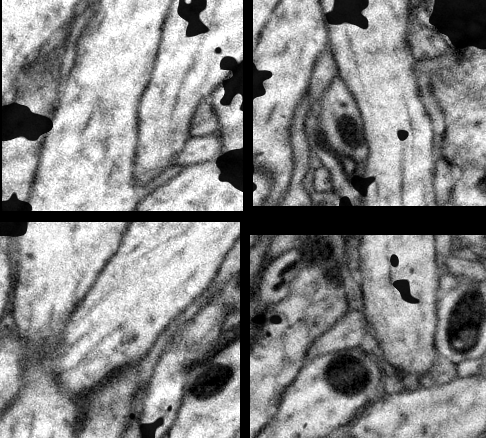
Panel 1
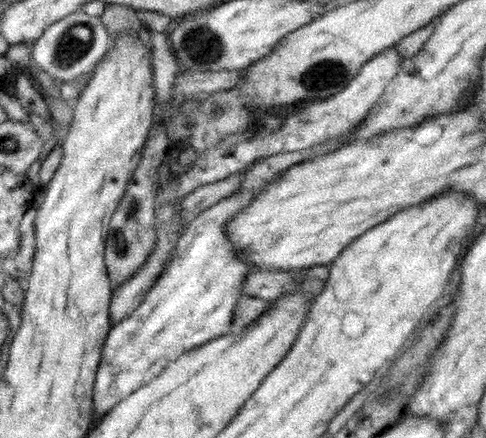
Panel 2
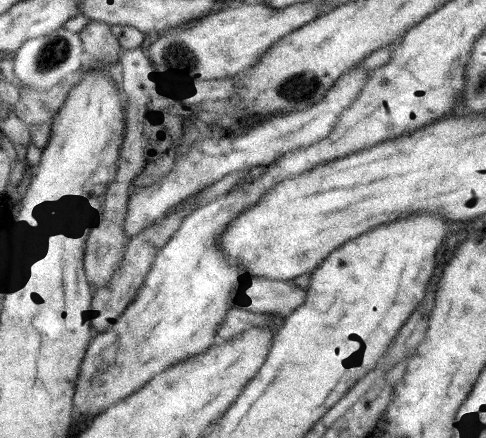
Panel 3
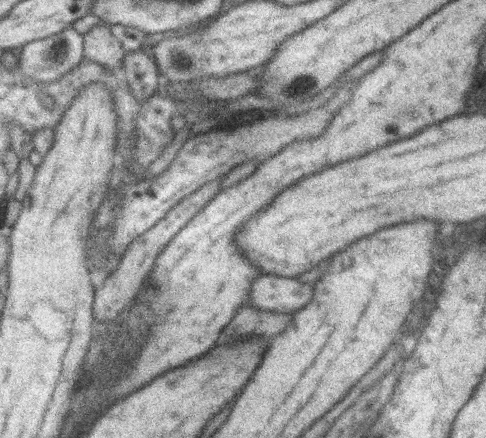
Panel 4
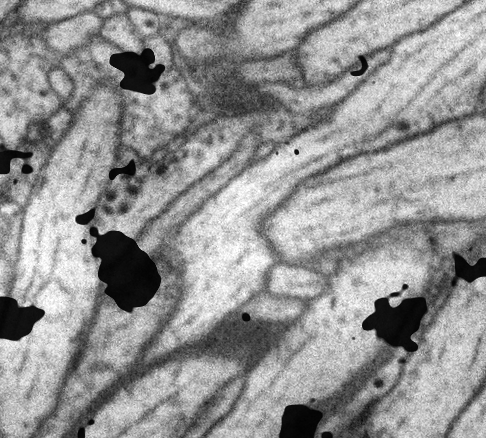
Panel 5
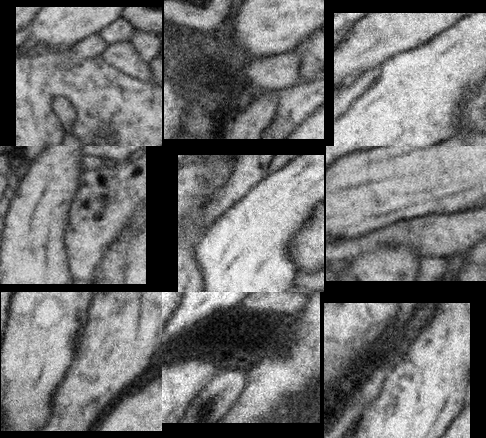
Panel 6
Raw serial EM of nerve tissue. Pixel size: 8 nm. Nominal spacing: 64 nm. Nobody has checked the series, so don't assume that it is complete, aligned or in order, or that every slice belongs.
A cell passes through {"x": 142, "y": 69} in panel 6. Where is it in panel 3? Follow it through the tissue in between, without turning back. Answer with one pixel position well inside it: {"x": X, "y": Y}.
{"x": 99, "y": 41}

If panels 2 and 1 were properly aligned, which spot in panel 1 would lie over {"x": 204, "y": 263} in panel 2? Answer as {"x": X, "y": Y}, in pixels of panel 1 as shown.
{"x": 262, "y": 147}

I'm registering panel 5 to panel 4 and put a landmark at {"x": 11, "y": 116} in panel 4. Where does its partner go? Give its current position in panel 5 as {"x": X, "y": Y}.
{"x": 24, "y": 95}

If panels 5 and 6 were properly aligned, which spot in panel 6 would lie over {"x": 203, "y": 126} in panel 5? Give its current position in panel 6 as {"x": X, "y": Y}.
{"x": 193, "y": 132}

